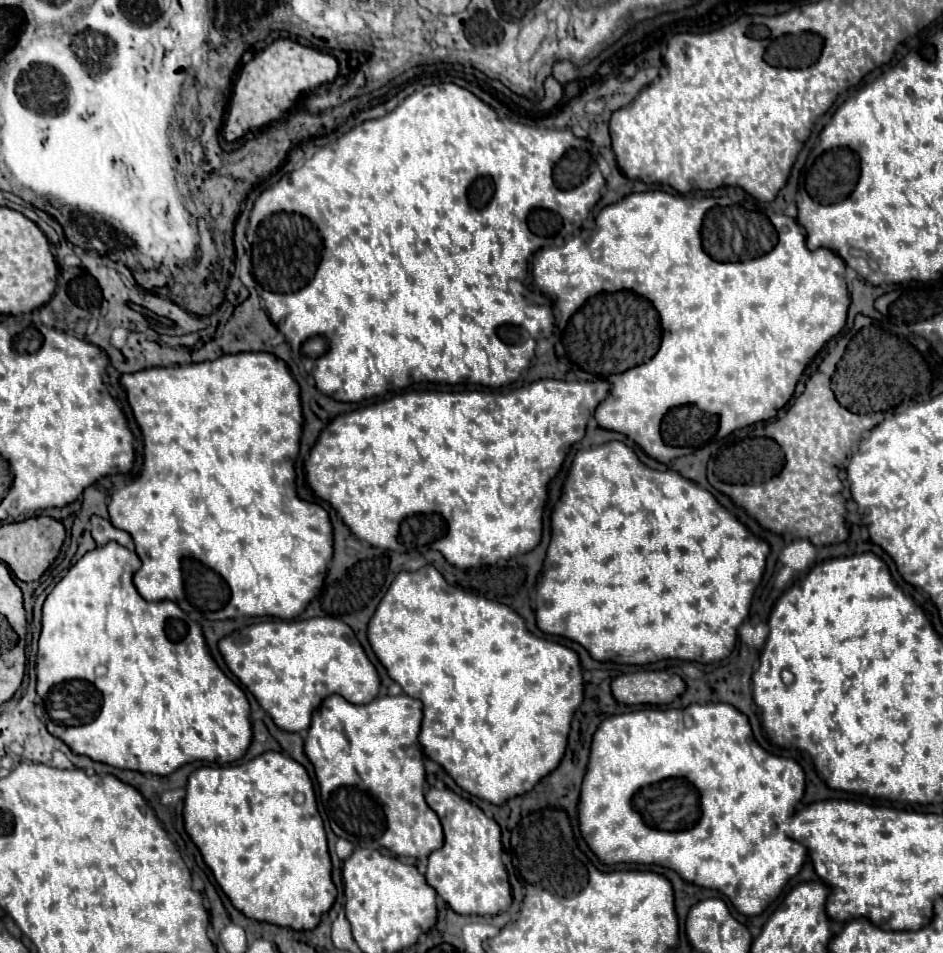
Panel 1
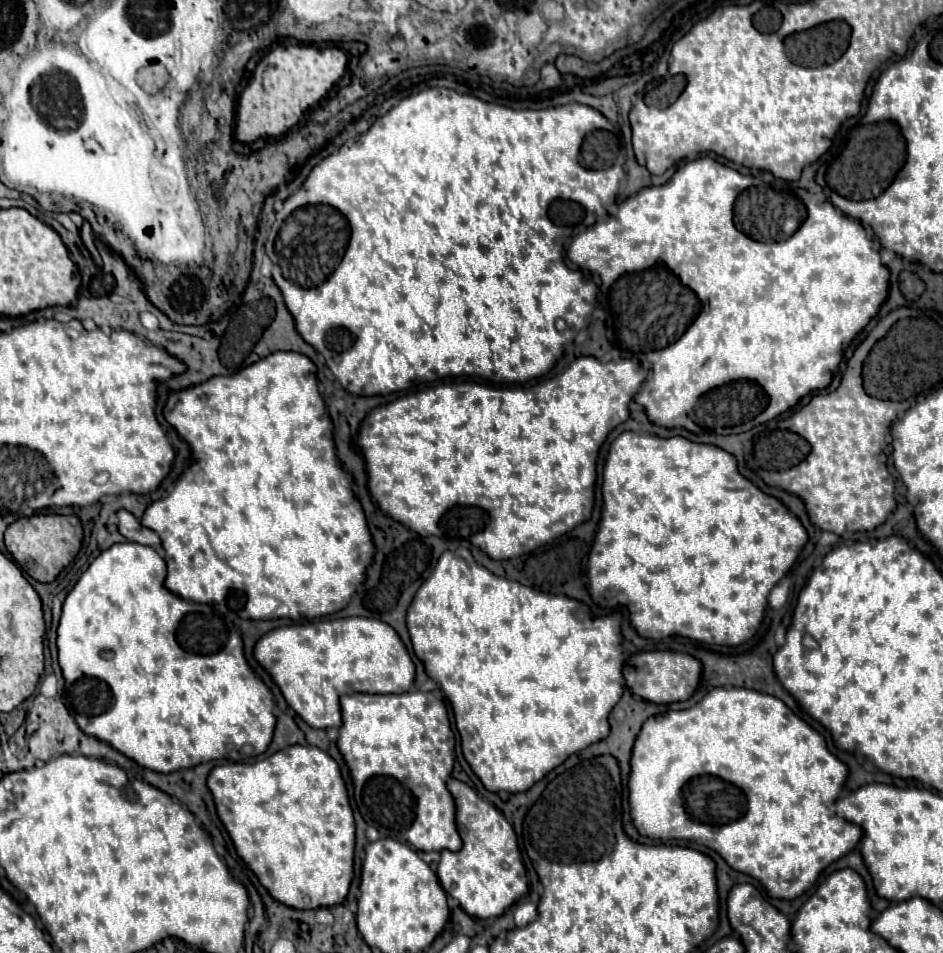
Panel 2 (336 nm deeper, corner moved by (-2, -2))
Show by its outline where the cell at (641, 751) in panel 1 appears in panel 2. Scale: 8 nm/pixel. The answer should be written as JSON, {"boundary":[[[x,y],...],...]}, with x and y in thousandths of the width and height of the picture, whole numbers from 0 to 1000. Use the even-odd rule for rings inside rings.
{"boundary":[[[758,721],[733,744],[707,746],[703,750],[688,752],[682,759],[682,765],[673,778],[671,792],[669,792],[667,845],[669,845],[671,864],[673,864],[673,868],[678,864],[680,876],[686,876],[692,880],[731,880],[741,887],[750,887],[756,893],[760,893],[777,912],[782,912],[786,916],[794,916],[796,920],[805,922],[818,941],[843,943],[869,922],[869,918],[875,910],[879,910],[890,899],[898,897],[915,878],[913,868],[909,868],[907,864],[900,864],[896,859],[890,859],[890,857],[885,859],[885,853],[881,849],[881,845],[885,845],[885,841],[890,838],[896,817],[898,817],[898,803],[877,786],[873,771],[866,769],[860,761],[856,761],[849,752],[845,752],[828,733],[801,725],[801,723],[790,723],[790,721],[777,721],[777,723]]]}

